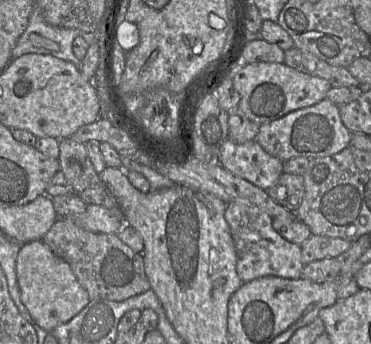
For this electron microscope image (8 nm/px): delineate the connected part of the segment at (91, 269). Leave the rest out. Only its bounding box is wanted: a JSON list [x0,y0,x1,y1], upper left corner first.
[41,218,150,302]

